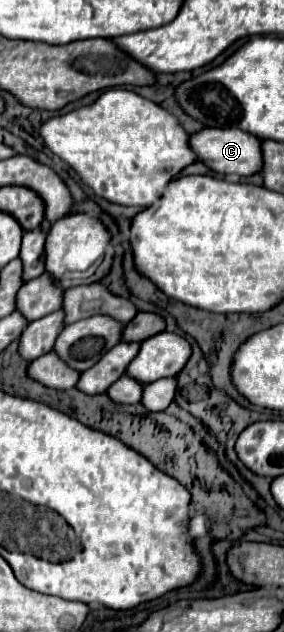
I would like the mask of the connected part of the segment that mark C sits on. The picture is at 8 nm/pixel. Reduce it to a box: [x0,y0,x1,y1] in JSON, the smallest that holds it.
[190,127,262,177]

